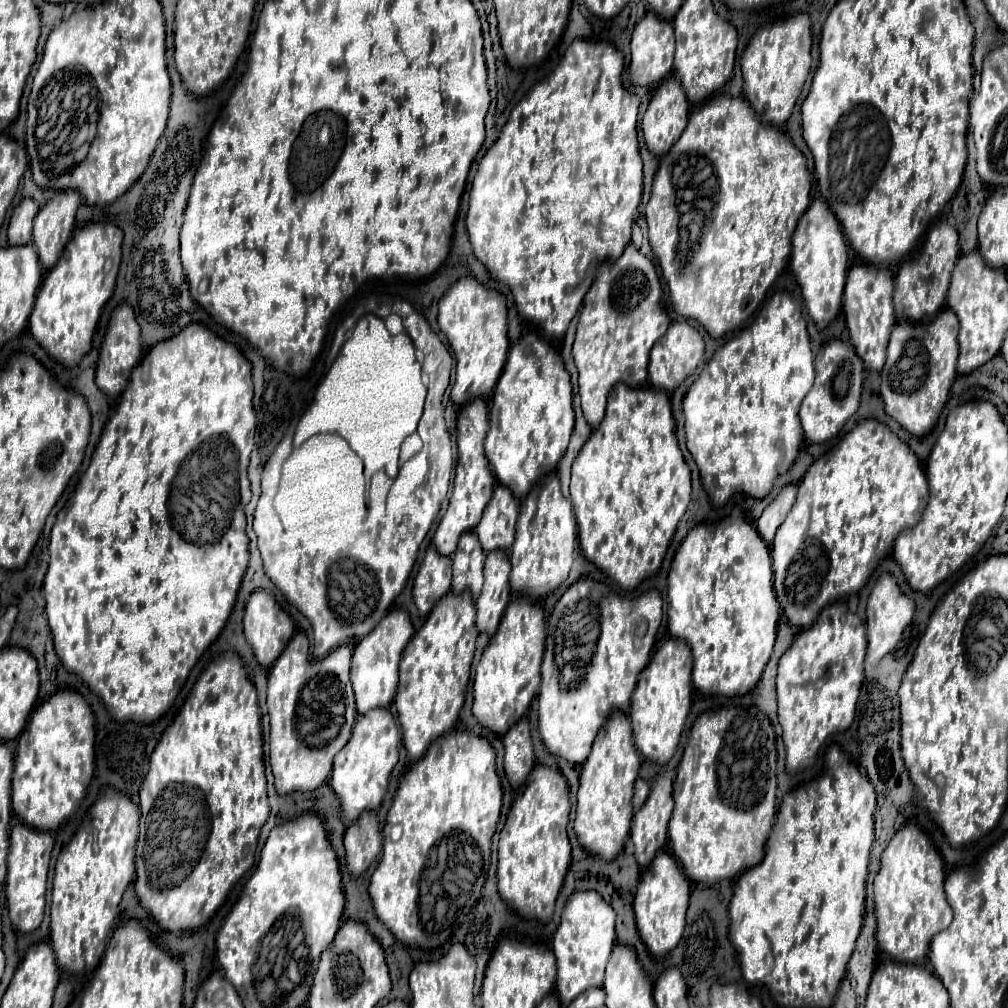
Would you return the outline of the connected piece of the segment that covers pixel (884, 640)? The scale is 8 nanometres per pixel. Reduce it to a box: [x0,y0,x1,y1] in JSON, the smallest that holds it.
[866,574,916,664]

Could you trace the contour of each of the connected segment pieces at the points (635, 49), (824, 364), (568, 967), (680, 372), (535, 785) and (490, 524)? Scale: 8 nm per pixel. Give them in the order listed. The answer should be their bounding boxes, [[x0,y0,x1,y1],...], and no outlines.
[[630,12,674,86],[800,340,864,444],[552,890,616,1002],[648,322,706,392],[498,764,570,922],[476,486,520,552]]

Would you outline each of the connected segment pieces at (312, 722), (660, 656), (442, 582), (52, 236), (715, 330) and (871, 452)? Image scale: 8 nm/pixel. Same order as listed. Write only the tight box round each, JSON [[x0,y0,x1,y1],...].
[[268,632,358,794],[630,638,692,762],[412,546,452,616],[34,190,82,268],[646,94,810,338],[772,418,928,628]]

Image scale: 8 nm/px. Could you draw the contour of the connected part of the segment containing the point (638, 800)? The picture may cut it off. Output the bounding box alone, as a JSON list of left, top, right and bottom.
[632,778,650,810]

